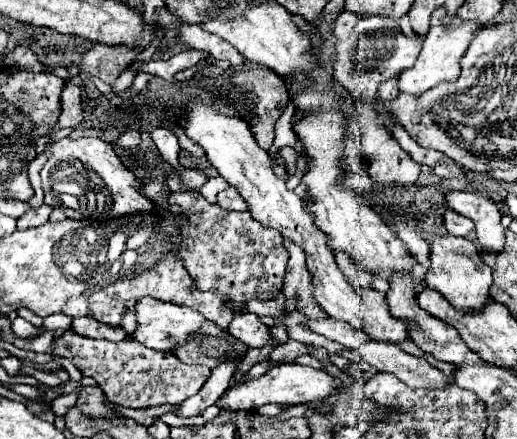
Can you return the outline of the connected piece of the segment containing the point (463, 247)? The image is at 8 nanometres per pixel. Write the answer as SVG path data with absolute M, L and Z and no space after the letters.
M442 236L432 242L432 264L426 274L426 284L438 290L456 310L476 312L482 310L490 302L490 286L492 286L492 270L482 262L476 246L466 238Z

